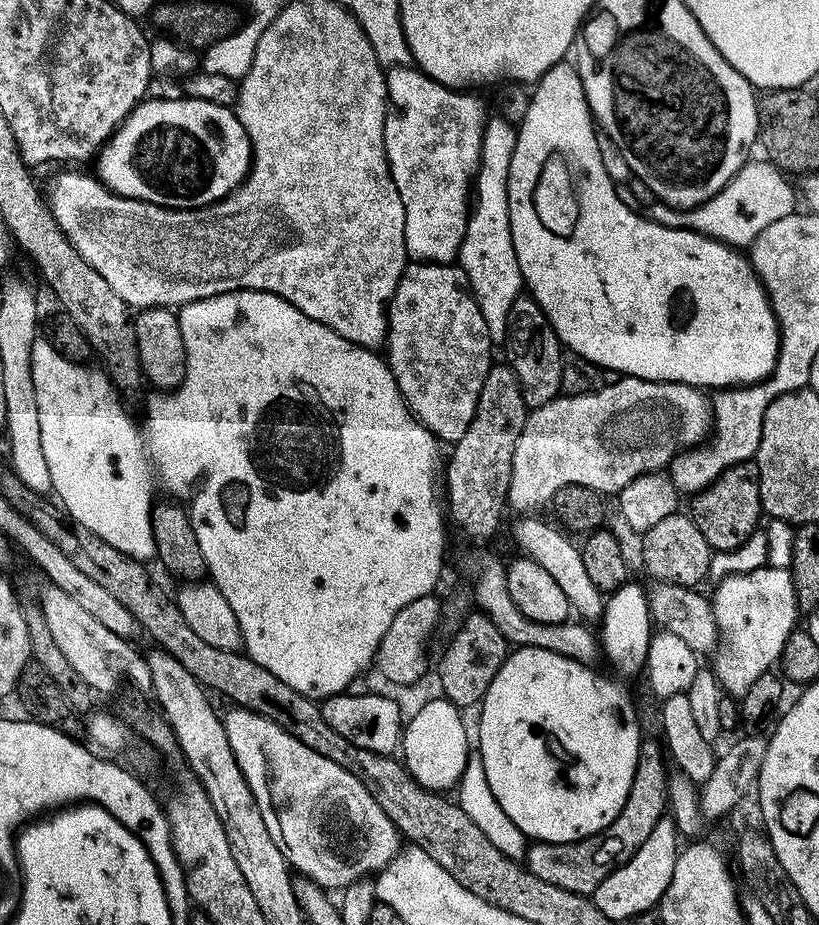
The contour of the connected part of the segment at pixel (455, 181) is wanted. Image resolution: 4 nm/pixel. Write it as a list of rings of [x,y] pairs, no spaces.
[[[392,66],[387,69],[384,77],[388,87],[388,113],[384,123],[384,137],[386,138],[386,158],[390,166],[390,174],[394,186],[398,186],[398,194],[402,198],[402,206],[406,210],[406,250],[413,261],[425,264],[451,264],[460,255],[460,247],[468,229],[470,215],[470,200],[474,192],[474,181],[479,173],[482,157],[484,155],[484,104],[479,100],[479,95],[465,94],[463,91],[442,86],[437,80],[431,80],[425,72],[415,66]]]

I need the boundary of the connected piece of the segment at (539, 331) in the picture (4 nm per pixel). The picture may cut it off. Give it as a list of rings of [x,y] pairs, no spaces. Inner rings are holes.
[[[521,294],[510,306],[510,325],[508,335],[502,341],[506,355],[506,363],[512,367],[520,383],[522,398],[529,409],[541,408],[551,400],[561,395],[560,383],[562,382],[562,366],[564,365],[565,349],[556,331],[550,326],[546,314],[538,306],[538,302],[531,295]]]

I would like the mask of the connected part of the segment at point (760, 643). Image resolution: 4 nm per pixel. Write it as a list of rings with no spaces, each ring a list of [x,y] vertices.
[[[772,567],[755,568],[739,576],[725,576],[715,585],[716,593],[710,596],[720,652],[714,663],[715,676],[721,689],[735,698],[744,696],[750,682],[769,671],[772,663],[783,657],[786,642],[798,628],[798,605],[791,571],[787,567]]]

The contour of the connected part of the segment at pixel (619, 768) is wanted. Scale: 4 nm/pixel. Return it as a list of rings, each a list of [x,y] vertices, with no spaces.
[[[516,648],[509,651],[504,665],[494,674],[494,682],[486,690],[483,700],[478,705],[480,712],[480,748],[478,754],[482,758],[482,766],[486,770],[486,782],[490,782],[490,794],[498,798],[498,806],[506,810],[510,822],[522,830],[525,838],[546,844],[569,844],[587,836],[593,836],[602,831],[622,810],[626,802],[626,794],[630,794],[630,782],[634,782],[634,770],[640,757],[642,735],[636,725],[636,712],[628,705],[624,692],[616,684],[603,680],[592,673],[591,667],[580,664],[576,660],[566,658],[562,654],[554,654],[550,650],[537,648]]]

